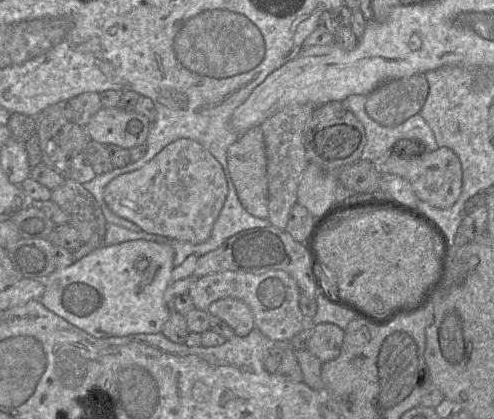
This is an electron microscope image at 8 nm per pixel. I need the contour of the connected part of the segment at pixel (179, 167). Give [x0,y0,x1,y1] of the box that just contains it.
[104,138,227,244]

